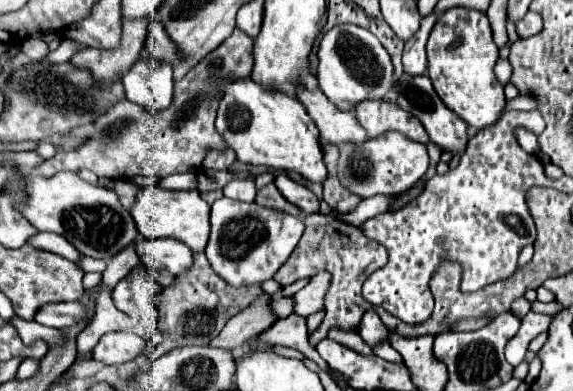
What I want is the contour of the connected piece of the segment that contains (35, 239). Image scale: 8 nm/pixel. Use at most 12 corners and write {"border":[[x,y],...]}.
{"border":[[37,232],[27,240],[37,250],[77,262],[81,256],[65,238]]}

